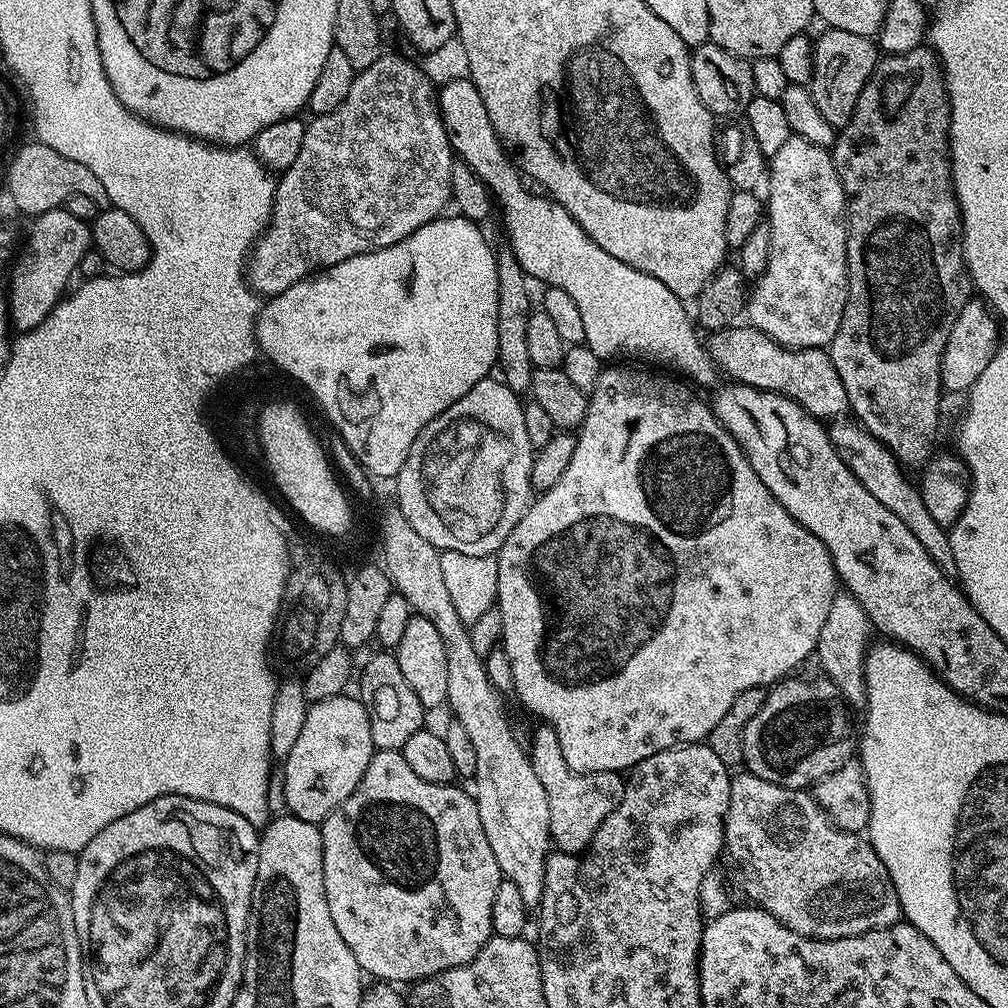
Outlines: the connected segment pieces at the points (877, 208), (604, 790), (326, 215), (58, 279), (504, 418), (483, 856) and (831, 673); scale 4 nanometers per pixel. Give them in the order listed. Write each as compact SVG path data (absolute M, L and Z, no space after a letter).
M921 46L914 50L906 50L906 54L885 55L872 71L872 77L866 82L862 94L858 98L858 106L854 106L854 114L845 128L839 129L836 142L832 145L832 161L838 170L838 178L844 187L846 201L846 219L848 221L848 301L842 314L842 322L838 326L838 334L834 334L827 351L832 355L834 370L838 370L838 378L842 378L842 386L846 386L850 412L871 436L878 438L895 455L905 469L919 469L933 459L932 443L936 440L936 431L940 428L940 367L942 354L946 350L946 338L950 338L950 329L958 314L962 314L962 306L973 295L974 285L968 274L968 266L964 263L964 223L960 220L960 204L956 201L956 191L952 185L952 154L948 142L948 131L952 121L952 108L948 104L948 88L944 85L944 70L940 67L940 57L931 47Z
M547 726L541 727L541 732L530 744L530 755L534 774L538 774L538 782L546 789L546 798L550 802L552 815L551 839L555 847L562 852L581 853L592 843L598 826L618 806L624 786L625 777L618 772L575 772L566 766L562 758L562 746Z
M382 54L378 62L369 68L361 68L354 78L354 86L350 86L350 94L346 94L346 102L338 106L330 114L309 119L304 129L302 138L302 150L298 150L298 158L288 168L284 169L276 185L276 197L272 207L272 223L264 229L260 239L256 241L246 265L246 279L252 291L264 298L271 298L282 294L290 286L294 286L300 280L309 279L313 274L332 268L338 262L346 262L346 258L354 258L358 254L366 254L374 250L382 250L386 246L394 246L394 242L402 242L414 230L426 226L426 222L437 219L449 207L452 191L450 190L450 170L454 153L446 130L442 126L438 92L430 81L424 77L420 68L415 68L408 60L400 56L388 56Z
M62 206L44 211L31 224L24 254L13 263L8 294L10 322L19 333L36 329L58 305L66 284L79 269L81 258L92 244L89 223L75 218Z
M485 378L482 382L478 382L478 386L474 386L470 390L470 394L458 398L458 402L454 402L454 406L442 410L442 414L438 414L433 418L420 431L414 446L410 446L410 454L406 458L402 470L394 477L396 500L400 503L397 504L398 510L404 515L406 522L410 522L410 526L414 526L414 530L418 530L418 534L422 534L422 538L426 538L426 542L430 542L434 547L443 551L458 551L461 554L488 556L499 552L502 545L506 542L506 538L510 538L510 530L514 530L514 526L518 526L518 522L524 516L525 510L528 509L528 505L534 499L534 489L532 487L532 457L534 449L530 442L530 437L526 434L524 404L517 392L510 390L510 386L504 384L503 379L492 379Z
M377 750L373 752L370 766L366 766L366 774L362 774L362 782L358 782L354 794L350 794L350 798L346 798L346 802L319 825L322 834L322 878L326 902L330 906L330 918L334 918L338 934L342 934L342 942L350 946L350 954L354 954L361 973L368 975L369 972L373 981L387 982L393 986L415 985L421 980L470 963L478 950L482 950L482 946L486 946L488 939L494 935L490 913L494 906L494 894L502 879L498 858L494 858L494 850L490 850L490 842L486 842L486 830L482 830L482 818L478 818L475 799L456 787L455 783L435 784L418 778L418 774L410 770L403 751Z
M847 590L837 591L834 602L830 602L830 614L826 618L826 626L822 626L822 634L818 634L814 656L815 659L820 659L820 664L824 667L823 675L831 680L849 705L865 703L864 660L868 657L868 649L873 640L872 620L858 598Z

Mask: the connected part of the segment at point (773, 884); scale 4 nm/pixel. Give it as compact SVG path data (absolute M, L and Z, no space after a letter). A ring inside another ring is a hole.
M736 774L732 776L730 806L728 807L728 813L724 816L724 846L727 855L732 855L733 862L744 871L744 892L752 899L749 901L753 905L766 909L770 914L774 914L774 918L778 918L780 924L785 924L790 930L794 930L803 936L808 936L811 940L850 938L858 934L866 934L870 930L889 928L892 924L901 923L902 913L900 911L900 903L898 902L898 894L894 890L894 882L890 878L886 866L882 866L882 858L878 858L878 854L863 835L847 832L838 827L820 809L816 797L811 791L778 786L774 782L766 782L762 778L751 774L743 775L738 776Z

